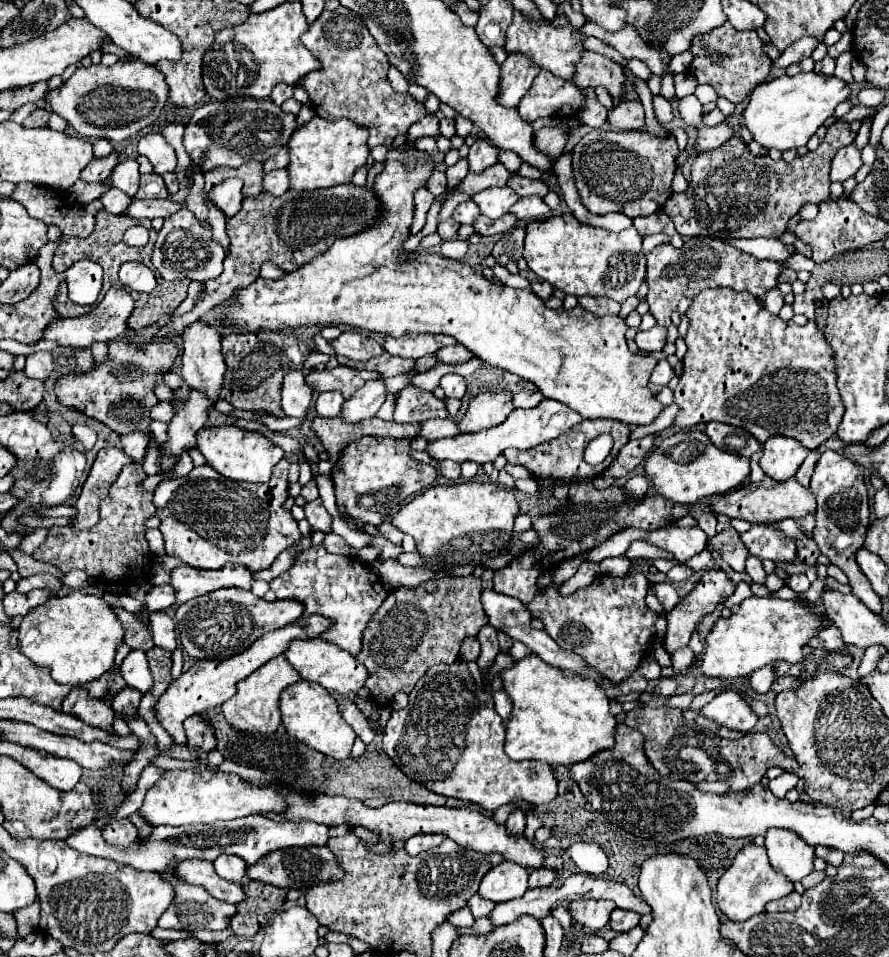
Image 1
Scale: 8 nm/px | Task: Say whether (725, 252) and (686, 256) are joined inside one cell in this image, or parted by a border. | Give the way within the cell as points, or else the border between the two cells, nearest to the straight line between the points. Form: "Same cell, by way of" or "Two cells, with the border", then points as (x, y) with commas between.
Same cell, by way of (706, 253)

